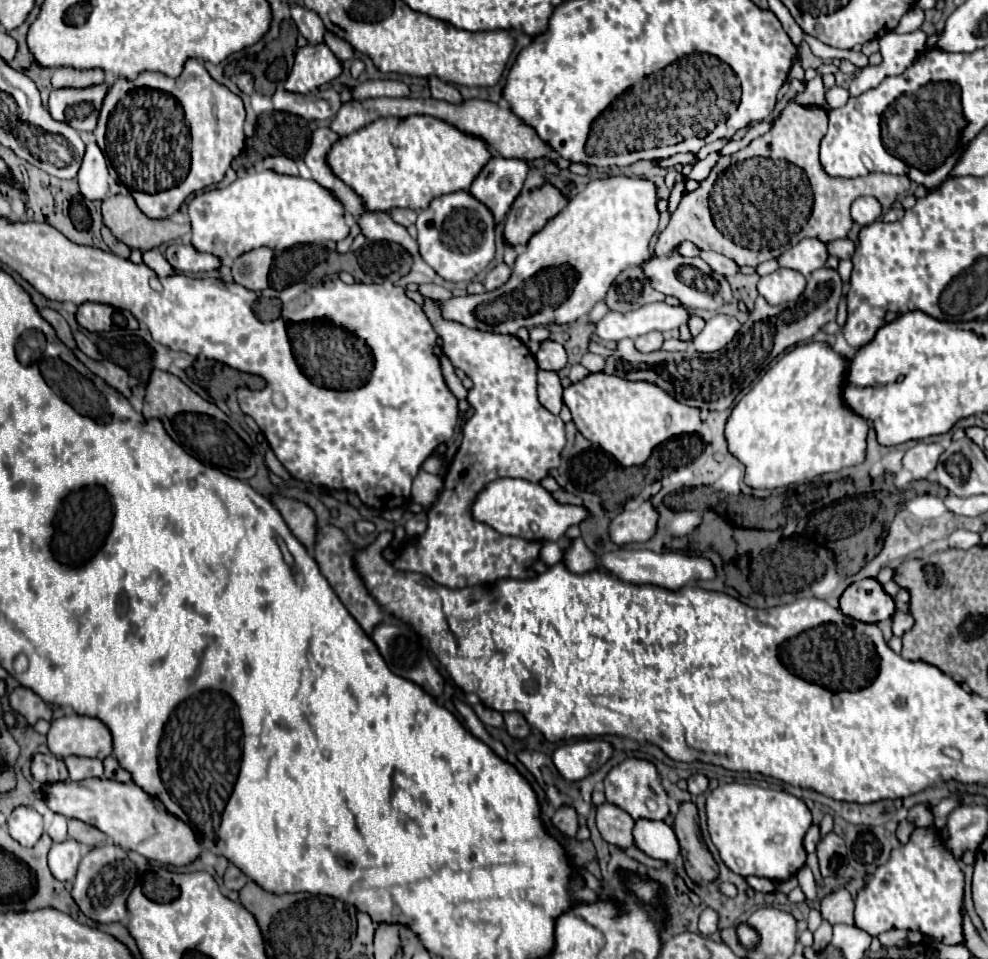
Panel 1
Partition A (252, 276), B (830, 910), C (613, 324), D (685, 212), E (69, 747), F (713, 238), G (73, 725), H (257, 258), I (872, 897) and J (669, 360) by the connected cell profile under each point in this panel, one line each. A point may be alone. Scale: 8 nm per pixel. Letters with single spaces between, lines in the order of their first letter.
A H
B
C
D F
E G
I
J

